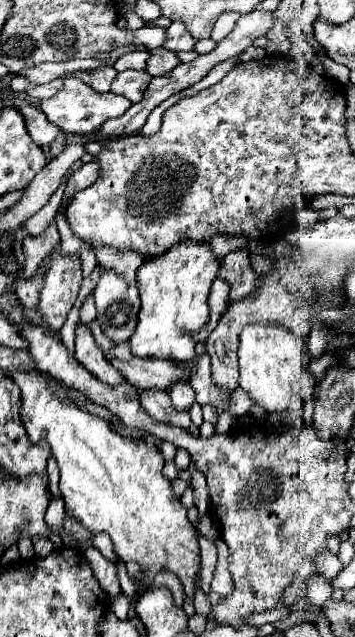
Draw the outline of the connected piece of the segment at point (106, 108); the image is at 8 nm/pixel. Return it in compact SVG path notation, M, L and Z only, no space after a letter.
M69 77L69 79L65 79L63 87L51 99L43 99L39 103L39 109L47 115L47 119L53 125L57 125L65 133L93 133L107 119L123 115L129 109L129 105L131 105L131 101L127 101L121 95L115 95L115 93L97 93L89 85L85 85L81 79Z

